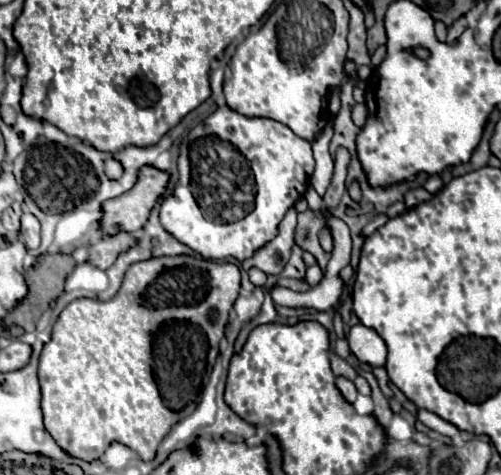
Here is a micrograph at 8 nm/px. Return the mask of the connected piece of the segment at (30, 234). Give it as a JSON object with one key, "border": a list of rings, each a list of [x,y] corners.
{"border":[[[25,211],[21,217],[21,231],[19,233],[21,233],[21,239],[25,241],[27,249],[39,247],[39,221],[29,211]]]}

